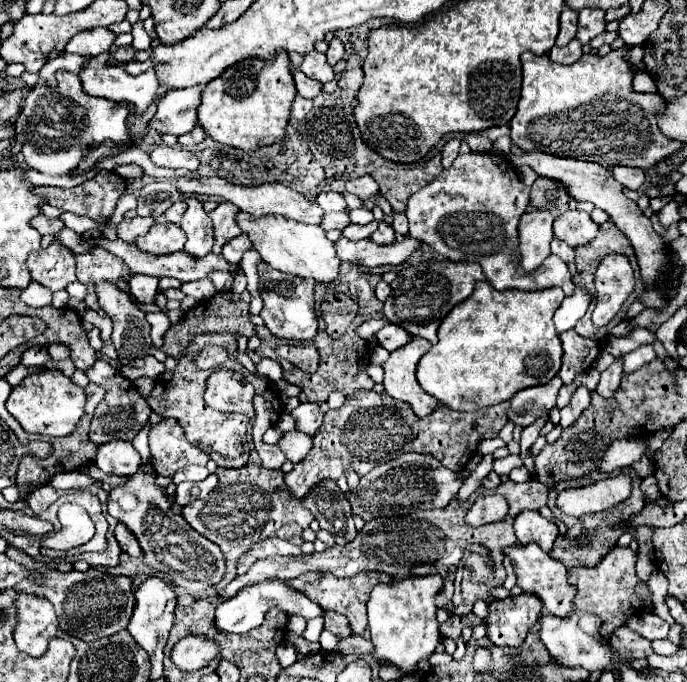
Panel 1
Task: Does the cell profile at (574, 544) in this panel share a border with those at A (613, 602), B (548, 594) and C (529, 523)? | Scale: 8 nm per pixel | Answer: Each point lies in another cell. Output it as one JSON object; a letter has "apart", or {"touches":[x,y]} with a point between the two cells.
{"A":{"touches":[593,565]},"B":{"touches":[558,560]},"C":{"touches":[554,542]}}

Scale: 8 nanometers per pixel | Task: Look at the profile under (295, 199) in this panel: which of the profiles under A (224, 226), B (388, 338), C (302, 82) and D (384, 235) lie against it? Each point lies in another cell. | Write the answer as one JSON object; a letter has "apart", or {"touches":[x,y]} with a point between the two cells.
{"A":{"touches":[234,205]},"B":"apart","C":"apart","D":"apart"}

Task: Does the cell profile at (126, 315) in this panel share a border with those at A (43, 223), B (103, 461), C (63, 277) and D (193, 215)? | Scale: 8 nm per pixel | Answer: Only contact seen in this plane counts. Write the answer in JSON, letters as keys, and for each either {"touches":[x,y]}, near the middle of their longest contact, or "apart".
{"A":"apart","B":"apart","C":"apart","D":"apart"}

